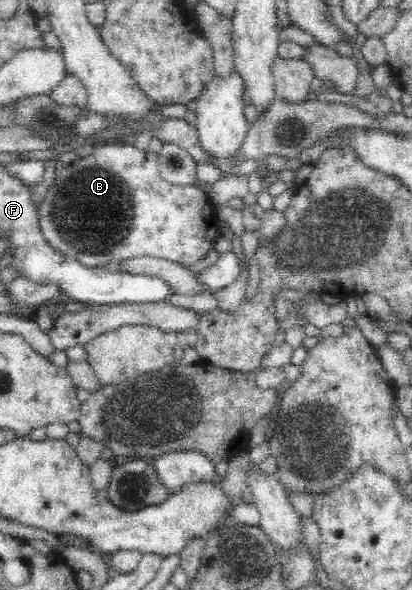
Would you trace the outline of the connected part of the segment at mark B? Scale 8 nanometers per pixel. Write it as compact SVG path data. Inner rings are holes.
M117 143L94 146L94 151L89 156L81 157L70 165L66 165L61 171L56 171L54 181L43 195L38 209L41 228L44 230L45 238L48 239L49 244L68 257L80 260L81 264L87 267L103 267L103 264L111 264L111 262L124 263L132 258L144 256L162 258L189 267L197 260L204 258L211 247L219 246L216 241L216 234L221 212L215 210L209 195L205 194L205 191L199 187L177 186L165 181L158 170L158 155L150 150L139 150L135 145Z

